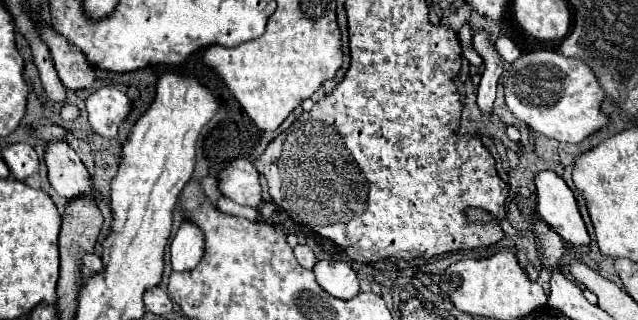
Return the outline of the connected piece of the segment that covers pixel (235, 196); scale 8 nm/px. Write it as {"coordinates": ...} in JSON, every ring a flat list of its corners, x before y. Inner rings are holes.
{"coordinates":[[245,157,233,161,219,173,219,189,225,197,241,205,257,207,261,203,259,173]]}

